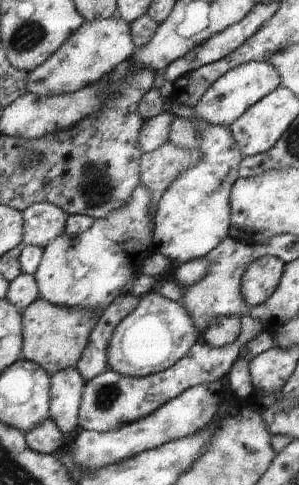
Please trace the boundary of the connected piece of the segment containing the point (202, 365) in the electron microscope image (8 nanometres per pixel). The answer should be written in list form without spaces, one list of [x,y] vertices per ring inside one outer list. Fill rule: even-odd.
[[[249,315],[240,317],[241,332],[233,344],[221,348],[212,347],[203,341],[195,343],[187,356],[163,372],[145,377],[121,376],[110,368],[85,383],[79,409],[79,428],[99,433],[115,431],[123,425],[137,422],[149,416],[165,403],[177,398],[182,392],[195,385],[215,382],[227,377],[240,350],[251,339],[257,338],[265,328],[259,320]]]

